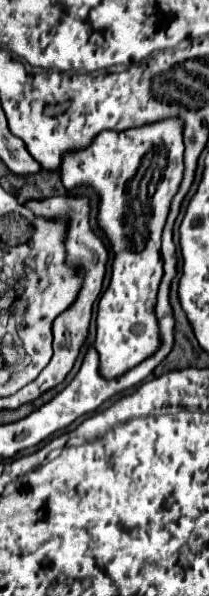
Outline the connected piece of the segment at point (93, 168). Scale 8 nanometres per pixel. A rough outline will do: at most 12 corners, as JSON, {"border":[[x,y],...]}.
{"border":[[183,120],[105,130],[61,162],[93,186],[115,254],[99,374],[161,348],[161,234],[183,180]]}

